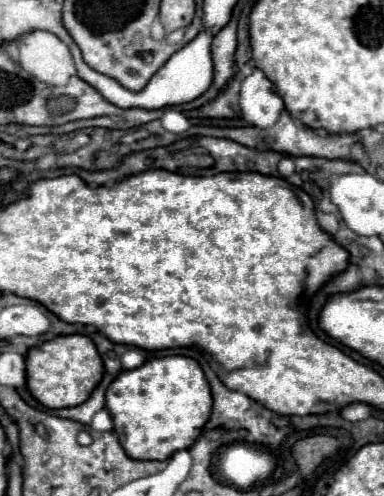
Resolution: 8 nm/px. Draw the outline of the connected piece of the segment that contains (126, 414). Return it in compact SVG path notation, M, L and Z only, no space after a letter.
M168 355L122 371L106 391L106 409L114 421L114 433L132 459L166 461L176 451L190 449L210 419L212 393L198 361L184 355Z

